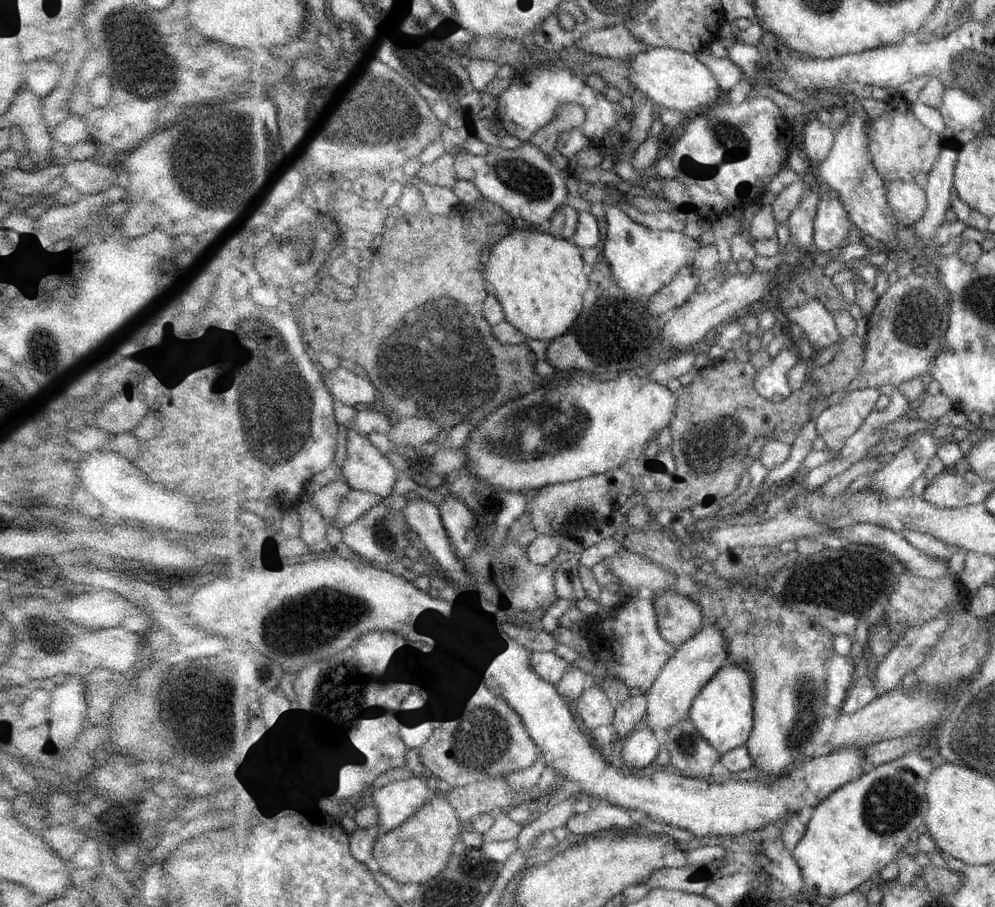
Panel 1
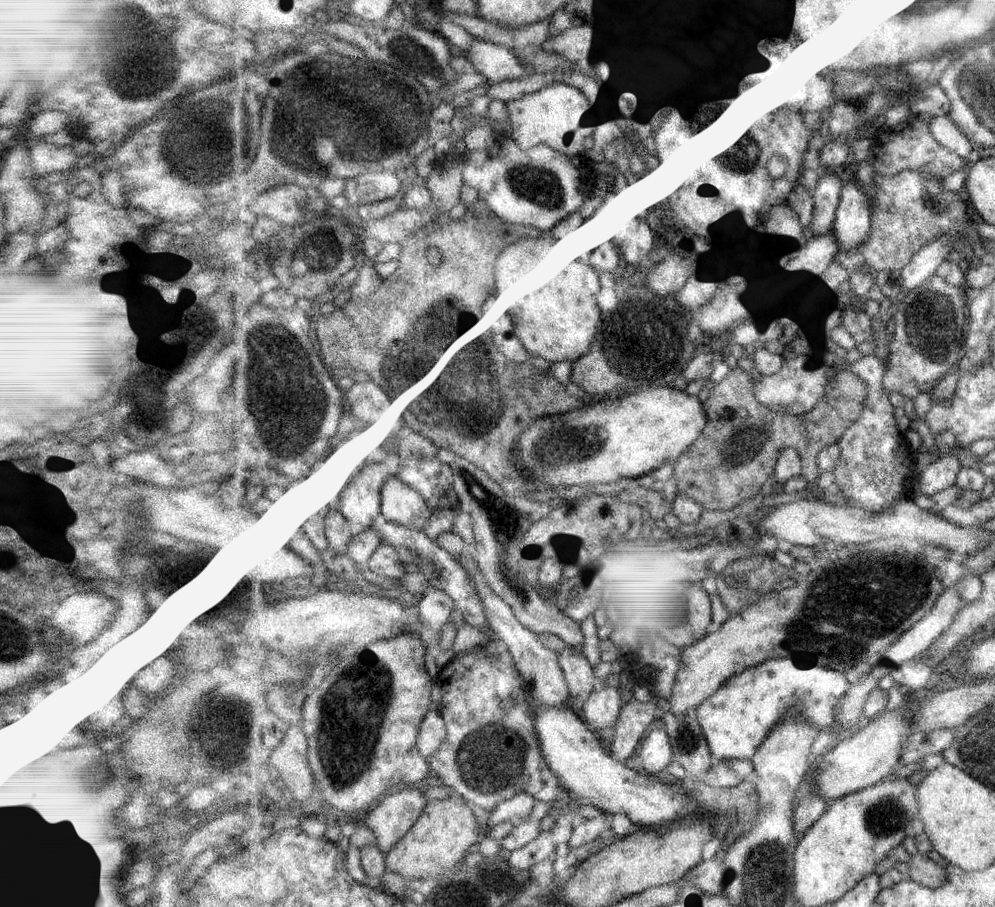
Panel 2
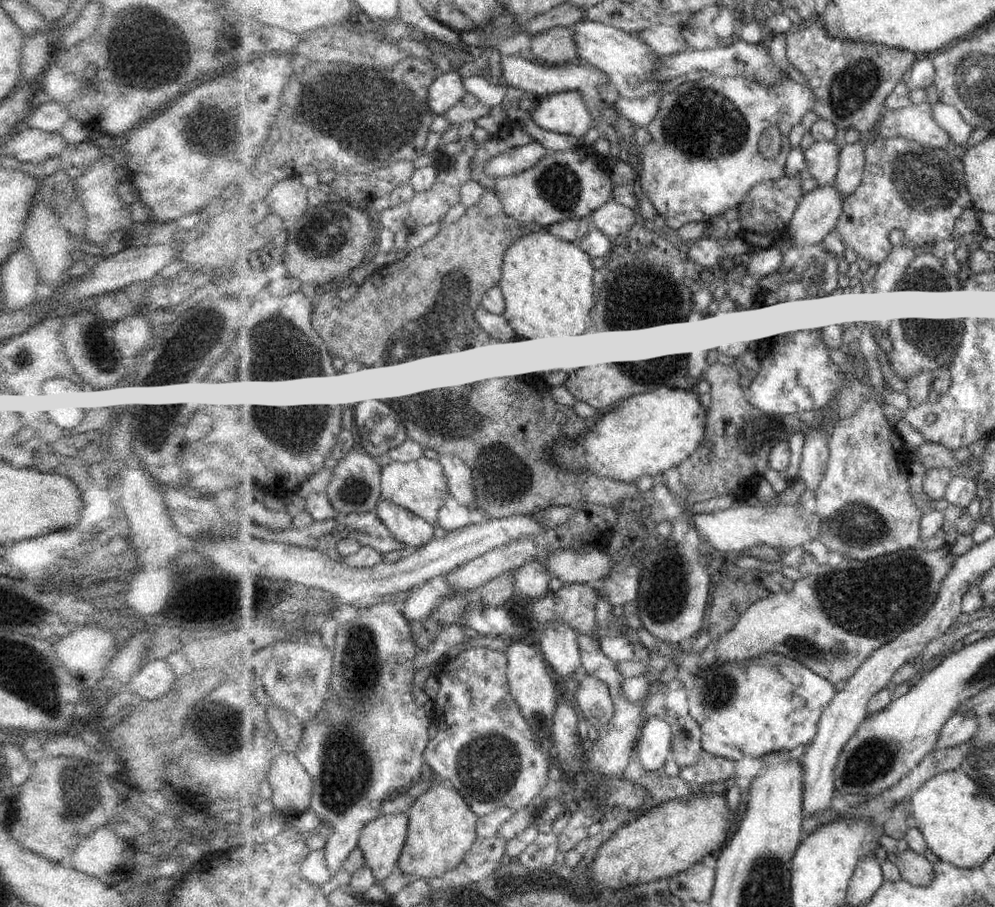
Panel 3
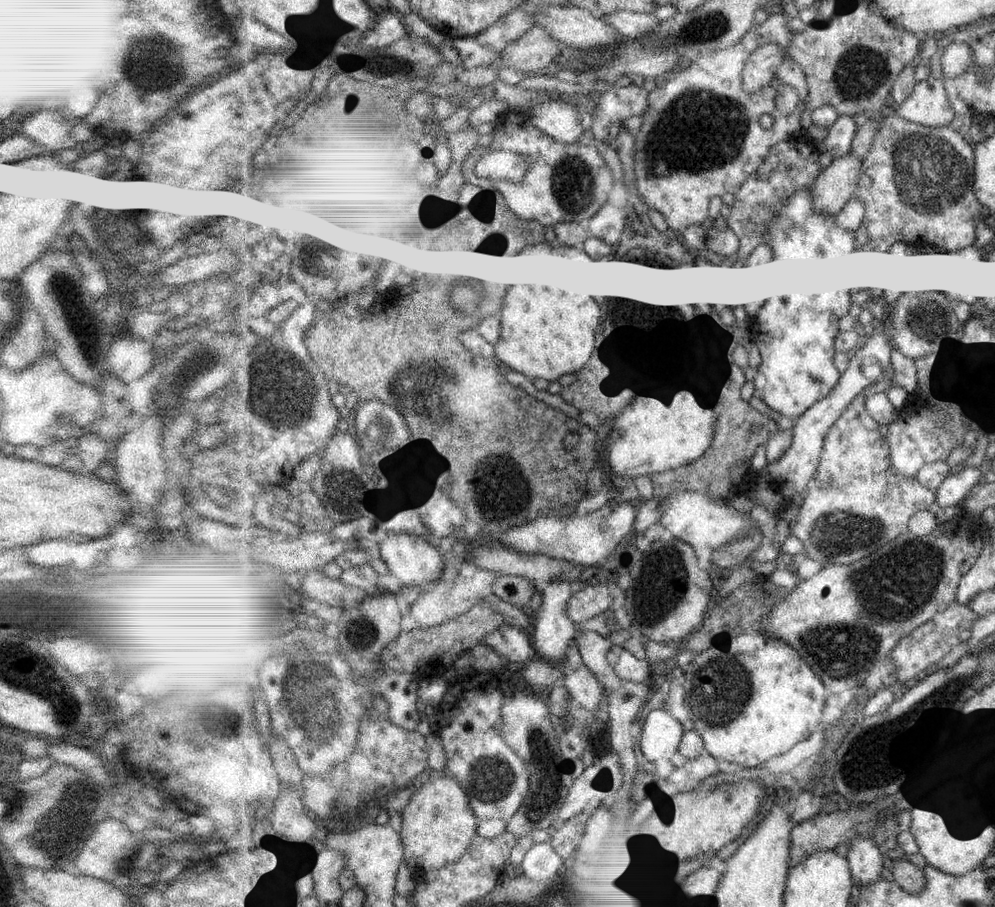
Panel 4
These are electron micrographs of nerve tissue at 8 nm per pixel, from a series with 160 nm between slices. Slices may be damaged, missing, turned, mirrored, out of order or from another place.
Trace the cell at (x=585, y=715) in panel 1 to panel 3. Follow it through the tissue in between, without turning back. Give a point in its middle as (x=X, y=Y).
(x=594, y=697)

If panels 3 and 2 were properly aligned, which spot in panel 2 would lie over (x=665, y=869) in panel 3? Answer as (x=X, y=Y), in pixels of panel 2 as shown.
(x=672, y=871)

